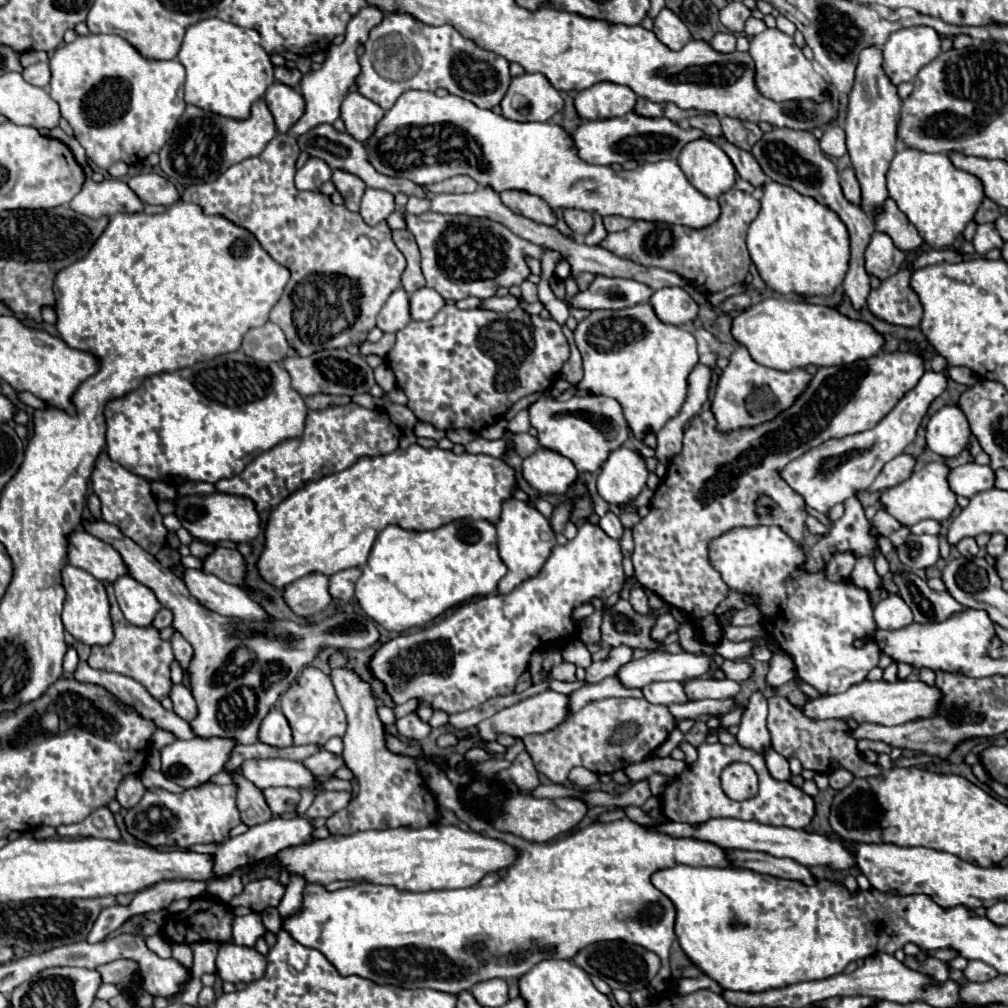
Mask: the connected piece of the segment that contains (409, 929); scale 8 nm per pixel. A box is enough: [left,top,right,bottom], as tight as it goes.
[282,818,730,994]

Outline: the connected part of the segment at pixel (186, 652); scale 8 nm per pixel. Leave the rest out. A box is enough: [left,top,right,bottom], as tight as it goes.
[170,632,192,672]

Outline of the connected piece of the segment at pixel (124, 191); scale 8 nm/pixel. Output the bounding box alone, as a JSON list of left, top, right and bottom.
[70,175,140,218]

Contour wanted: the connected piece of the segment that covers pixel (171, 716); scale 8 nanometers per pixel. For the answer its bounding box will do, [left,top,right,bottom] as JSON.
[74,662,196,740]

